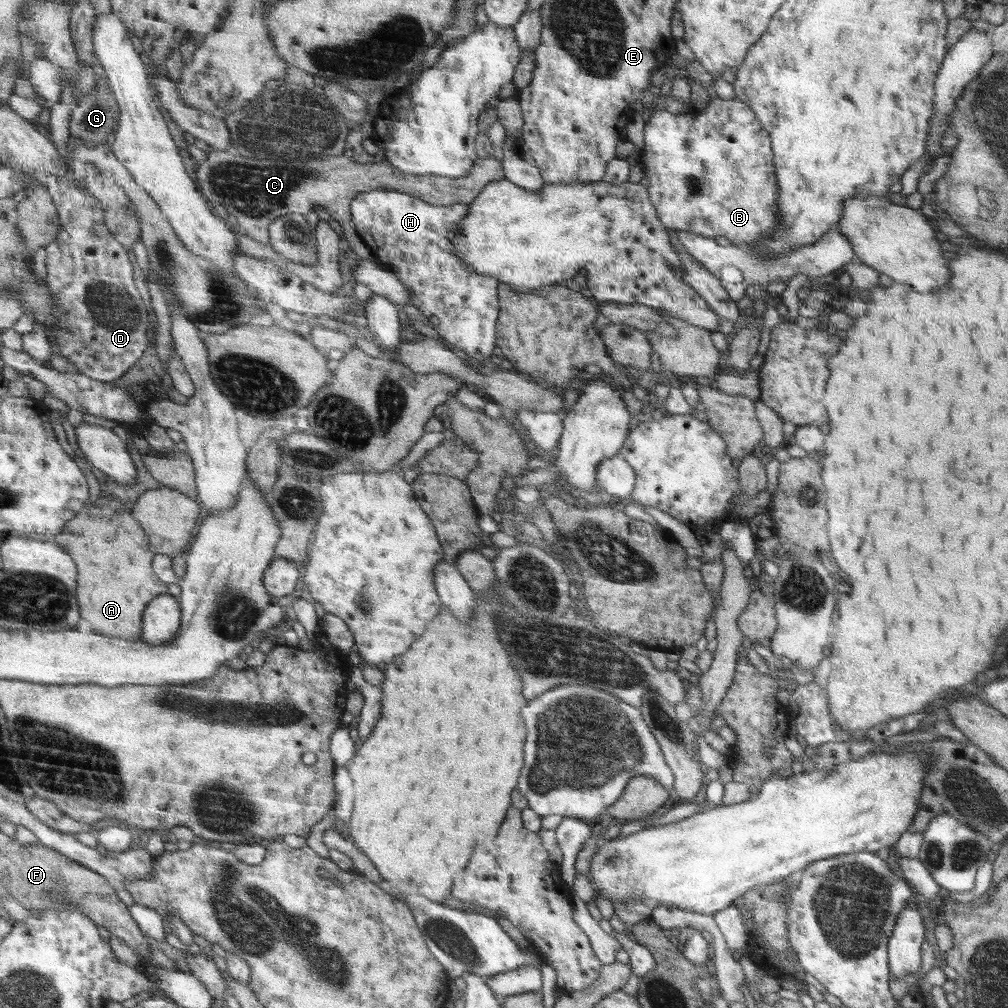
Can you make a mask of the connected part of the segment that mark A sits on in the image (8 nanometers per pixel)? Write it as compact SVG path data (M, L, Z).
M103 491L95 503L87 504L69 524L53 541L72 548L70 554L78 558L83 618L99 633L129 641L141 640L146 604L154 596L167 592L167 585L152 572L154 552L148 550L146 534L133 512L123 500Z

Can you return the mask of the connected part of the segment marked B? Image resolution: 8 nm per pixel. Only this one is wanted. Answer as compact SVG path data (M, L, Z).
M716 98L710 101L710 105L700 114L691 116L687 111L680 115L670 114L667 111L653 112L650 121L645 123L644 127L644 147L641 148L638 164L644 168L644 174L650 180L648 184L651 194L651 202L657 210L659 218L666 227L675 230L682 230L689 233L698 234L706 238L715 239L716 236L728 238L733 245L753 246L753 242L765 240L775 226L779 226L779 214L777 213L777 196L779 196L779 187L777 176L774 174L773 150L771 147L771 138L769 132L762 128L761 122L755 118L754 112L742 103L740 99L722 99Z

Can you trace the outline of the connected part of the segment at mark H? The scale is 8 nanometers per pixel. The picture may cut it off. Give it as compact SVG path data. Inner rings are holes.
M376 189L360 193L350 203L351 221L355 231L359 234L364 244L373 252L375 260L380 262L384 270L395 274L395 277L413 294L409 298L410 306L418 308L436 329L439 336L450 342L458 349L464 350L472 358L488 361L488 356L494 350L494 326L498 314L498 280L492 276L484 276L465 265L455 251L453 238L458 234L458 222L461 222L470 206L466 203L454 203L453 205L440 206L426 202L417 195L406 194L405 191L394 189Z

